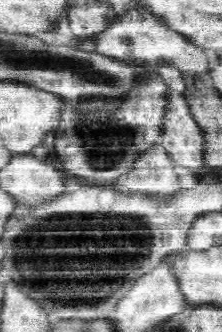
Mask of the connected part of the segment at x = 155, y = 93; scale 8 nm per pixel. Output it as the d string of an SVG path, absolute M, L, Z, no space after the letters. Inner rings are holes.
M157 73L139 84L127 102L119 106L112 102L83 101L79 106L64 106L63 122L54 131L56 152L69 176L79 176L89 184L113 184L113 180L135 166L137 158L159 142L169 105L165 99L167 86ZM105 170L105 172L99 172Z

